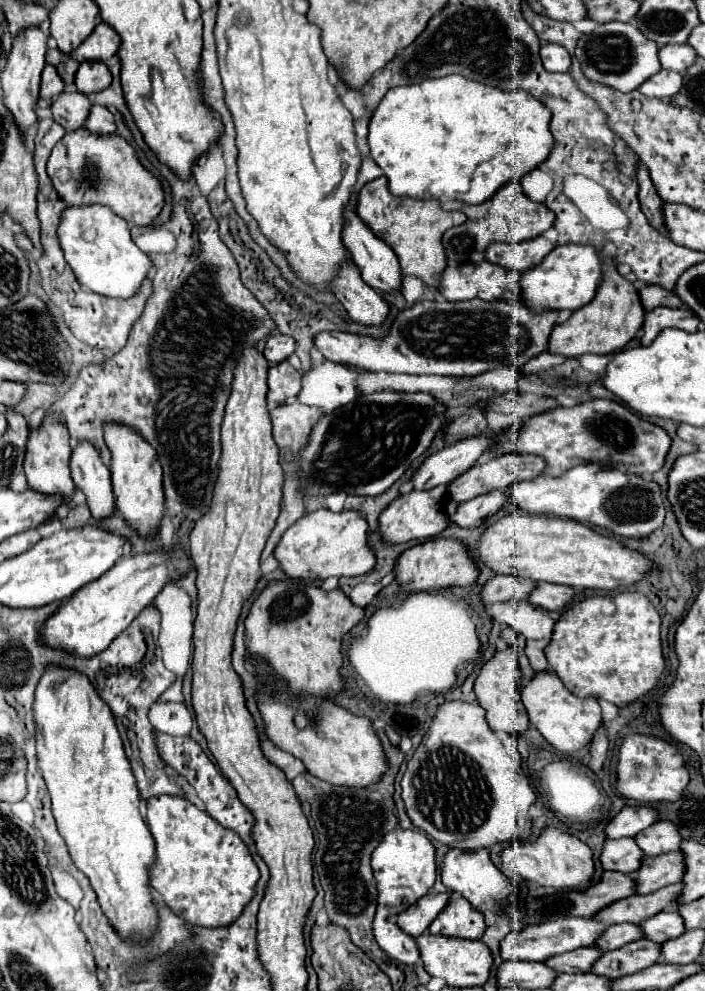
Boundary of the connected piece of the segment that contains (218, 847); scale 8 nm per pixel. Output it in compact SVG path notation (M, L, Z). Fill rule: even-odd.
M159 796L147 800L147 822L155 838L157 862L151 868L151 886L187 924L221 928L233 924L253 900L259 870L247 844L227 828L221 828L209 814L185 798Z

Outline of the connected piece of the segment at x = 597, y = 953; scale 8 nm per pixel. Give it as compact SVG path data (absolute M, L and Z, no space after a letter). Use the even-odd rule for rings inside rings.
M593 946L593 948L577 948L573 952L565 952L561 956L553 956L553 960L547 960L551 968L557 968L559 972L589 972L593 964L603 956L603 950Z

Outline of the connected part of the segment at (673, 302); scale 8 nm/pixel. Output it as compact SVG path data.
M647 286L639 292L641 302L645 306L645 310L653 310L657 306L667 306L667 308L681 308L683 302L669 290L665 288L657 288L657 286Z

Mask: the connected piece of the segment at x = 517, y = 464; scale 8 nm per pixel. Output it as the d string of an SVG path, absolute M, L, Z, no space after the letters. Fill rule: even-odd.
M515 452L503 454L503 456L495 456L489 462L475 464L467 472L463 472L459 478L455 478L449 484L449 502L463 504L463 502L467 502L467 500L471 500L475 496L481 496L481 494L489 494L493 490L505 490L505 488L509 488L515 482L521 482L521 480L529 480L529 478L539 476L543 472L543 468L545 468L545 462L541 462L539 456L515 454Z

